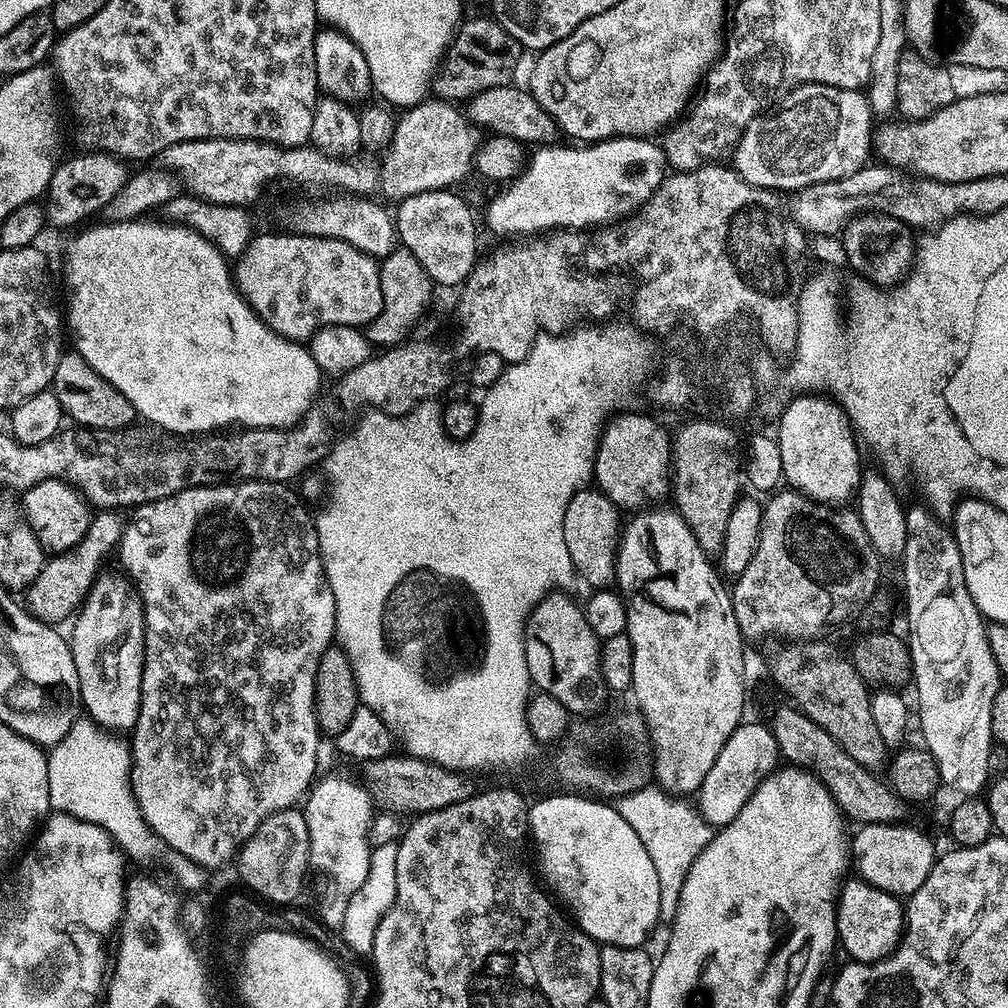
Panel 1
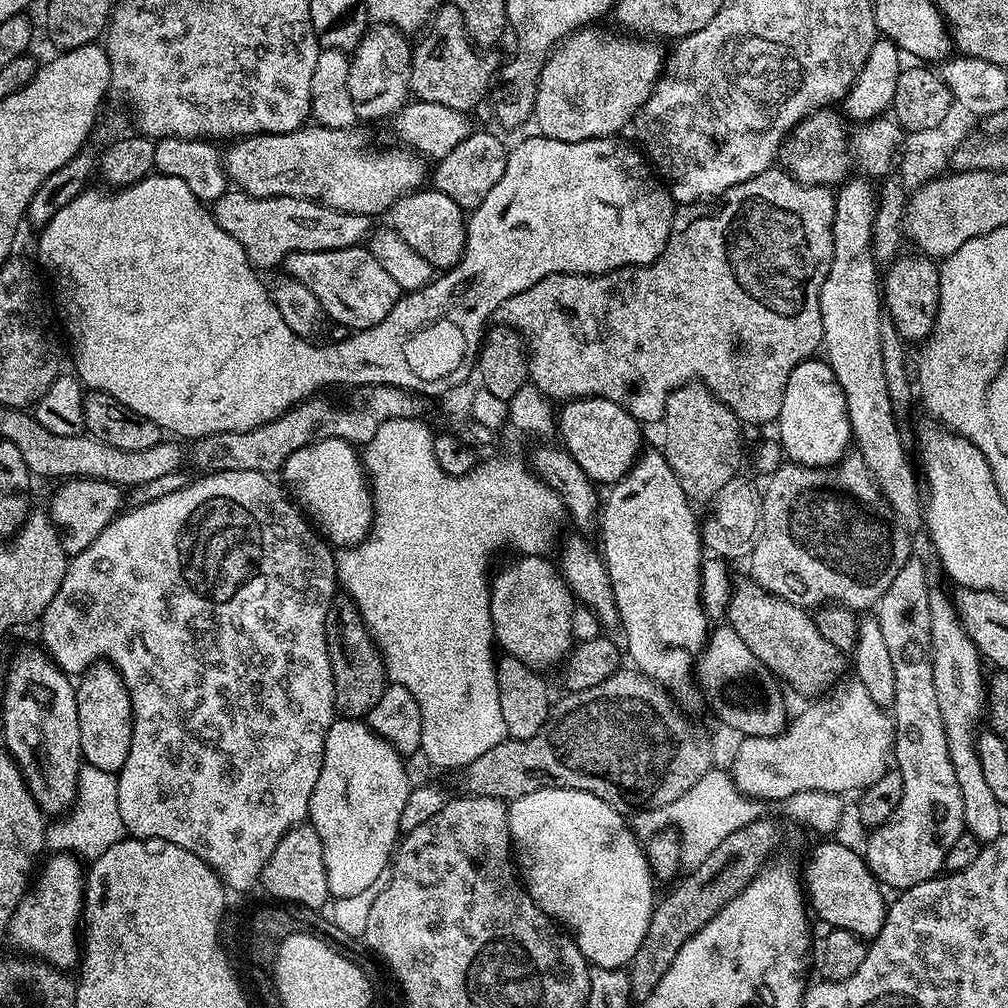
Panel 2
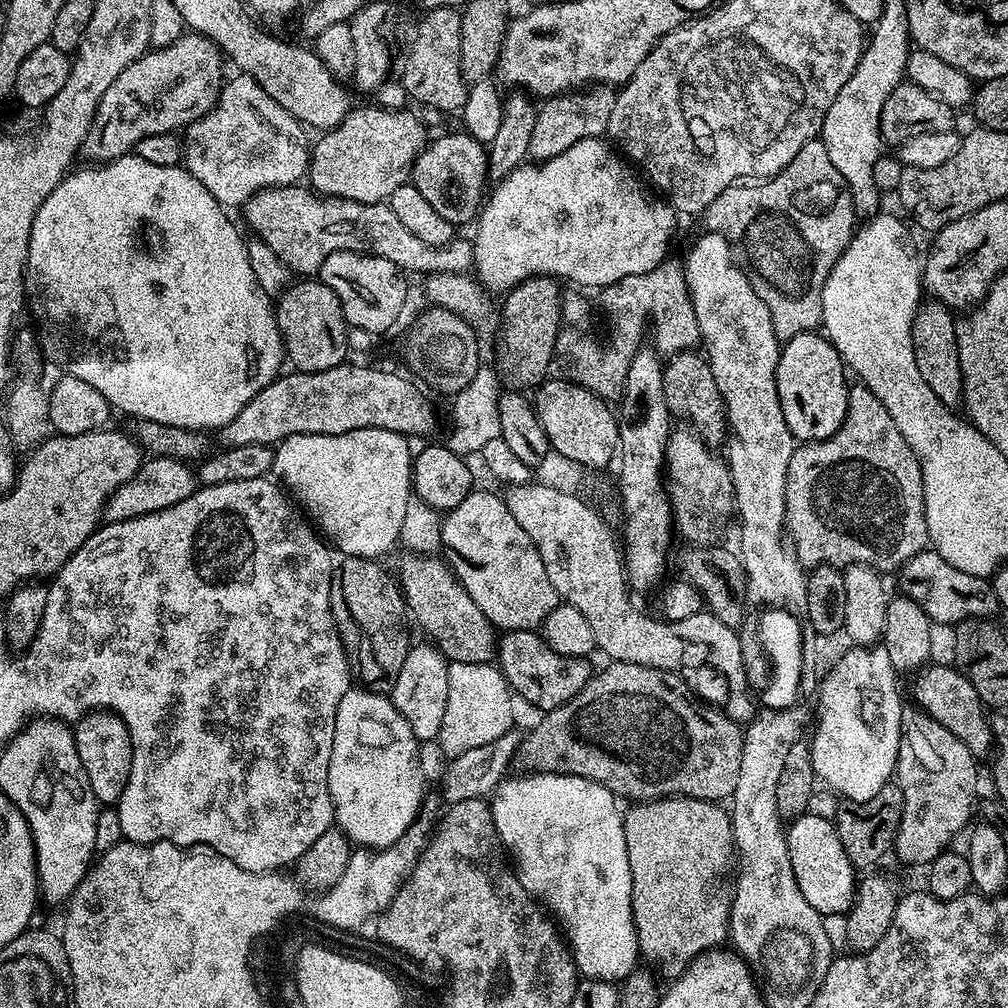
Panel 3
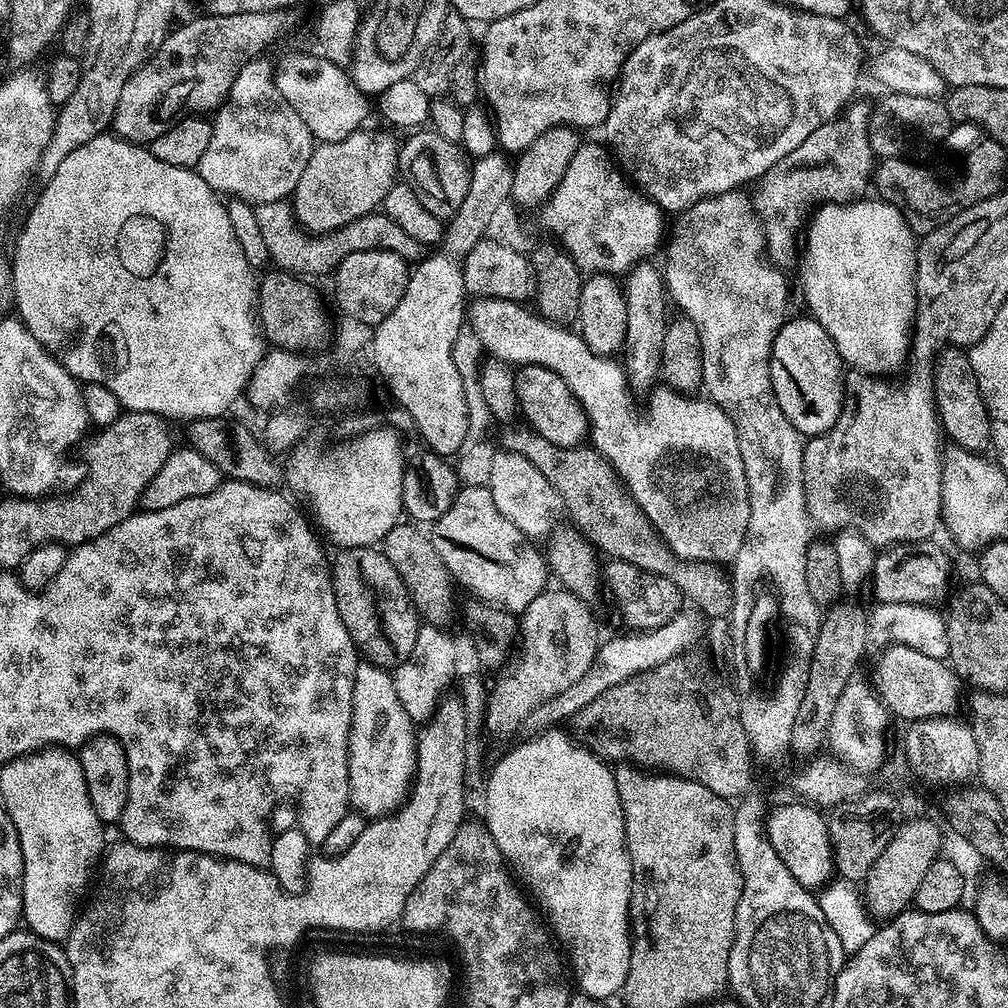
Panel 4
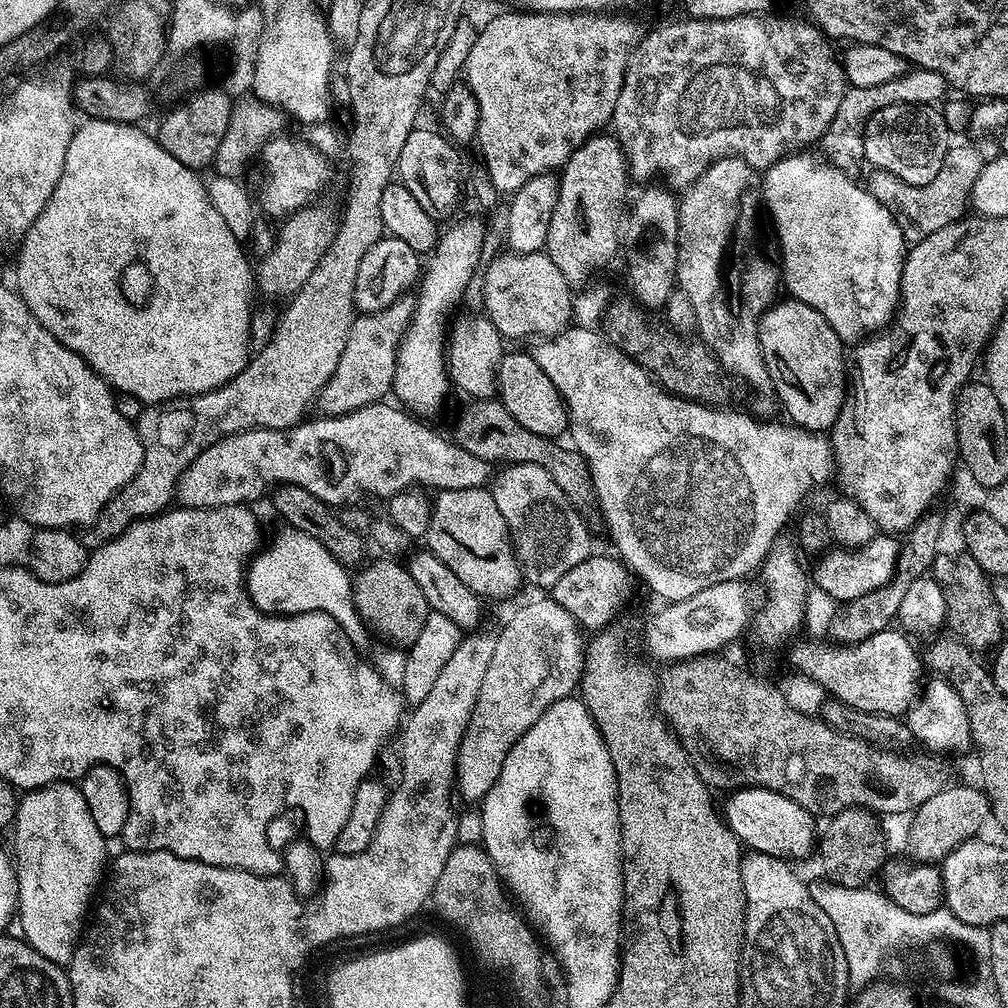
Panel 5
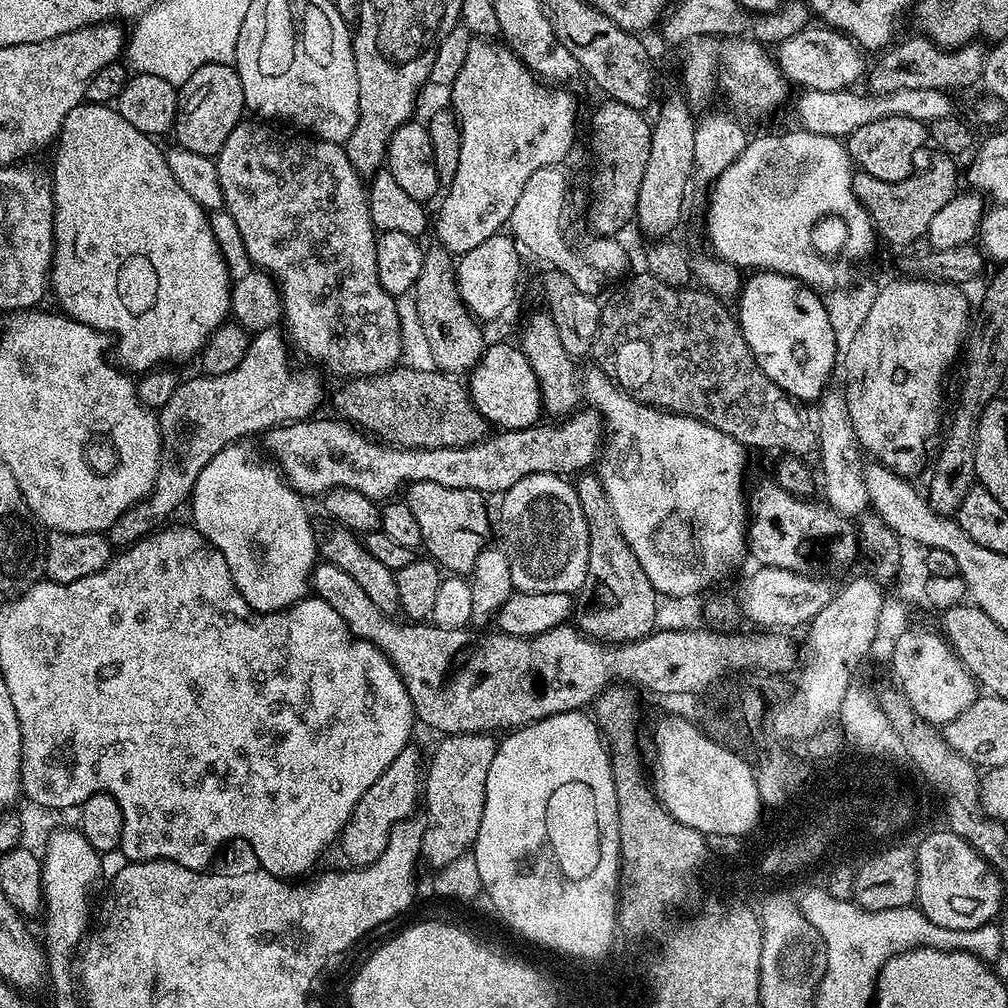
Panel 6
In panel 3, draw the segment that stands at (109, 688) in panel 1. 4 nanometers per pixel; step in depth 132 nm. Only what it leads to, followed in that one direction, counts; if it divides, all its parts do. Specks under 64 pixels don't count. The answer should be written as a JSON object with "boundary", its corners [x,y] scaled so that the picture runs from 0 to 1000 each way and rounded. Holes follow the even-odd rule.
{"boundary":[[[96,704],[74,715],[73,729],[77,752],[81,752],[81,764],[85,764],[85,772],[89,772],[93,792],[100,799],[114,799],[121,792],[129,772],[131,737],[125,716],[121,716],[121,712],[113,706]]]}

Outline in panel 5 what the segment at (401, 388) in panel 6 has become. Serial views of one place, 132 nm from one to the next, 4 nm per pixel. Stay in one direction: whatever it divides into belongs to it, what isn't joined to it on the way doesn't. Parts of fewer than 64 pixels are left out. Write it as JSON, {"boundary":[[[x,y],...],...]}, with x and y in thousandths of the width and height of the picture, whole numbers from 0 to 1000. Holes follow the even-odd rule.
{"boundary":[[[495,396],[464,399],[452,417],[450,439],[458,446],[470,450],[470,454],[478,454],[489,462],[524,459],[540,463],[567,500],[578,502],[577,500],[588,499],[587,471],[583,468],[583,460],[577,450],[566,442],[559,444],[549,434],[522,427],[522,423],[506,415],[506,407],[502,407],[502,403],[498,403]]]}

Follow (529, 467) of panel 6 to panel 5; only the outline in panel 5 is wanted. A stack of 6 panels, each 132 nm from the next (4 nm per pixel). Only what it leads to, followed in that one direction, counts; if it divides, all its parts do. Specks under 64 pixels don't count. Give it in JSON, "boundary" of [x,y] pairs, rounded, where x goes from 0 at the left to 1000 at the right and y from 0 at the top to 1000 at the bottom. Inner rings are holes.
{"boundary":[[[385,400],[368,401],[342,413],[321,413],[317,417],[306,415],[292,425],[249,425],[220,435],[188,458],[175,483],[175,496],[184,504],[223,504],[229,500],[246,502],[251,499],[249,496],[258,496],[262,491],[265,493],[268,486],[275,482],[286,481],[308,486],[312,494],[338,502],[353,500],[360,492],[384,494],[414,482],[421,486],[478,484],[489,475],[489,461],[478,454],[470,454],[470,450],[455,444],[445,434],[443,437],[431,426],[416,421],[411,415],[413,413],[400,404]]]}

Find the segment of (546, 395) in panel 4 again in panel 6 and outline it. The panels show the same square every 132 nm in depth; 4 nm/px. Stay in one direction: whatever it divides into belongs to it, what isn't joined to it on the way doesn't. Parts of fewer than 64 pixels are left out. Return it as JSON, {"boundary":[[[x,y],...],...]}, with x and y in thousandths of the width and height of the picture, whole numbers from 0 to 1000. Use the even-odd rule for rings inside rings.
{"boundary":[[[485,340],[476,358],[468,364],[462,384],[474,411],[493,426],[527,425],[537,416],[536,384],[530,363],[526,363],[522,351],[511,340]]]}

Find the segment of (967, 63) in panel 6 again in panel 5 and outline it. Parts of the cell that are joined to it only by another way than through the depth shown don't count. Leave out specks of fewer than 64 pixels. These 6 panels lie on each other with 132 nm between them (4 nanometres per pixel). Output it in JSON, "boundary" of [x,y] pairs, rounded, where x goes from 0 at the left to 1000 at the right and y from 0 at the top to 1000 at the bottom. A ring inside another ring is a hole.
{"boundary":[[[906,66],[898,70],[897,74],[887,77],[883,81],[875,81],[875,85],[859,85],[858,87],[842,86],[838,90],[835,101],[831,105],[831,113],[823,121],[823,125],[817,131],[815,144],[822,151],[824,158],[831,161],[832,166],[838,169],[846,169],[857,159],[857,130],[859,121],[875,105],[887,105],[888,103],[923,103],[938,98],[942,84],[935,73],[924,71],[918,67]],[[930,99],[930,100],[929,100]]]}

